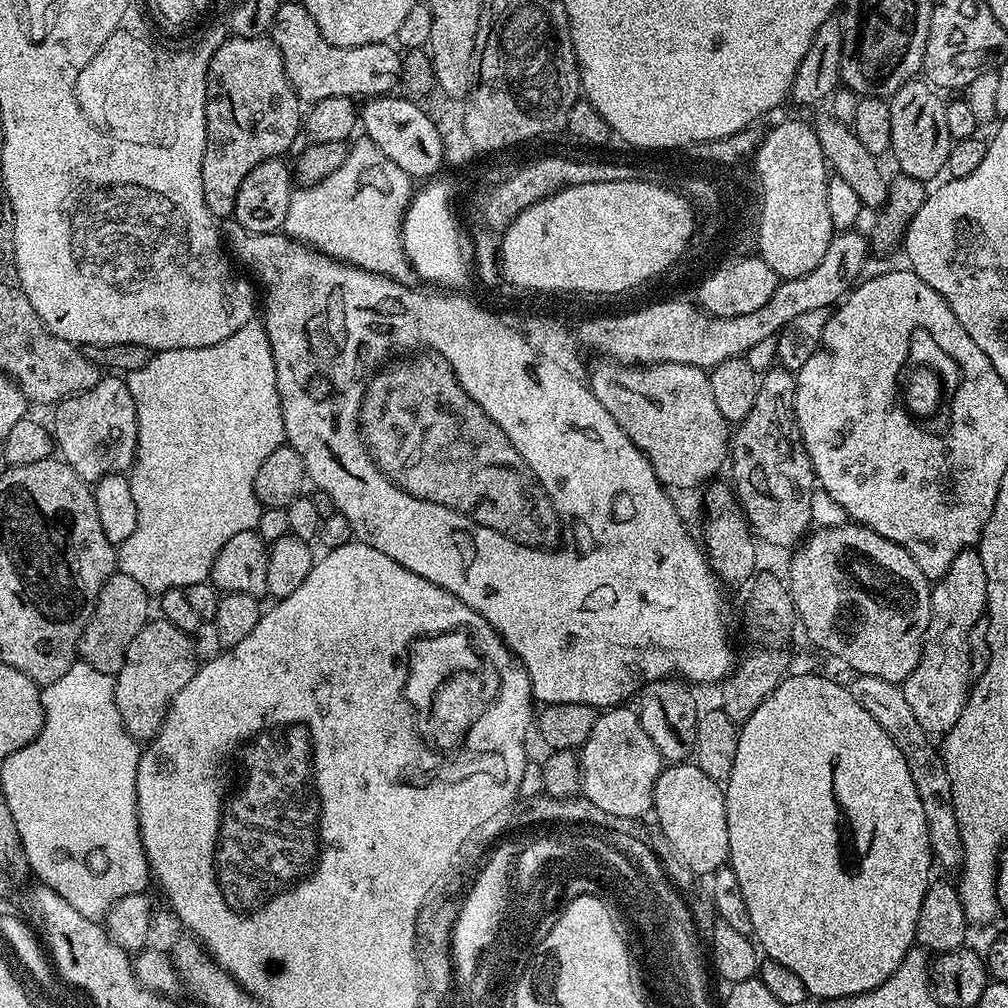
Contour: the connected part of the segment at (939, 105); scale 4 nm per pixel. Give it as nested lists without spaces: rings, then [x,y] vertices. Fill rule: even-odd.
[[[920,78],[903,84],[888,100],[890,110],[890,156],[896,159],[901,173],[910,178],[930,182],[948,167],[950,150],[954,143],[946,126],[945,97],[935,87]]]

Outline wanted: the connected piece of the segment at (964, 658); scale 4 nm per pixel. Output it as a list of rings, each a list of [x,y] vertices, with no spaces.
[[[975,547],[967,548],[958,554],[958,558],[954,558],[954,562],[950,562],[950,570],[946,570],[944,577],[932,584],[932,613],[924,635],[924,649],[918,666],[914,666],[914,670],[904,679],[902,685],[906,694],[906,703],[910,705],[914,718],[918,718],[922,730],[926,730],[929,734],[949,732],[954,722],[958,722],[966,706],[970,687],[968,632],[974,626],[974,622],[978,622],[978,618],[985,615],[987,607],[986,566],[982,566],[982,558]]]

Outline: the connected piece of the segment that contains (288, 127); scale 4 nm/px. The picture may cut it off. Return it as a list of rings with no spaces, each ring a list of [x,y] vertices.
[[[229,35],[216,47],[208,67],[208,101],[206,102],[206,154],[202,154],[202,194],[210,214],[228,218],[236,211],[238,186],[242,178],[267,160],[283,157],[284,151],[302,132],[302,101],[290,86],[286,66],[278,46],[267,35]]]

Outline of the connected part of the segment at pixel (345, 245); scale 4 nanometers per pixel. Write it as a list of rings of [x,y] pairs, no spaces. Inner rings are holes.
[[[360,138],[360,141],[349,147],[346,162],[338,166],[334,174],[327,176],[322,182],[311,186],[300,186],[290,198],[290,210],[286,210],[286,218],[282,225],[284,235],[291,236],[325,256],[333,256],[345,264],[353,265],[367,272],[377,272],[388,276],[394,282],[405,284],[407,288],[415,288],[418,277],[412,264],[408,261],[403,246],[403,220],[407,214],[408,204],[414,193],[413,177],[402,170],[402,166],[394,166],[374,141]]]

